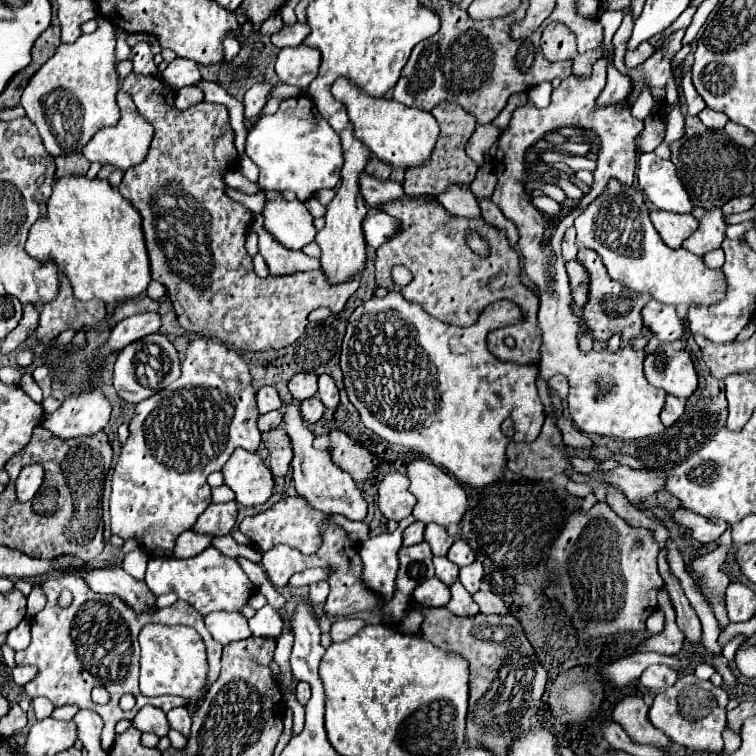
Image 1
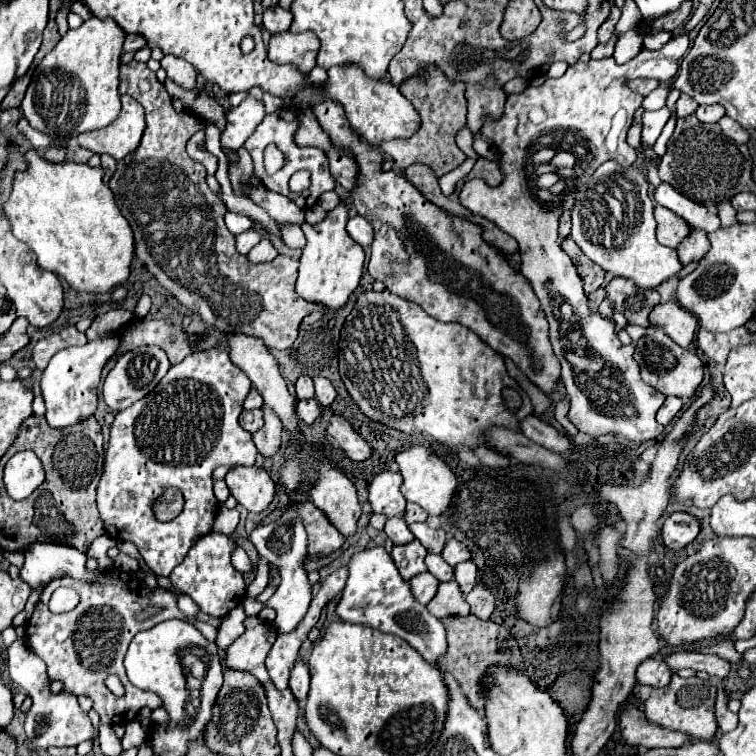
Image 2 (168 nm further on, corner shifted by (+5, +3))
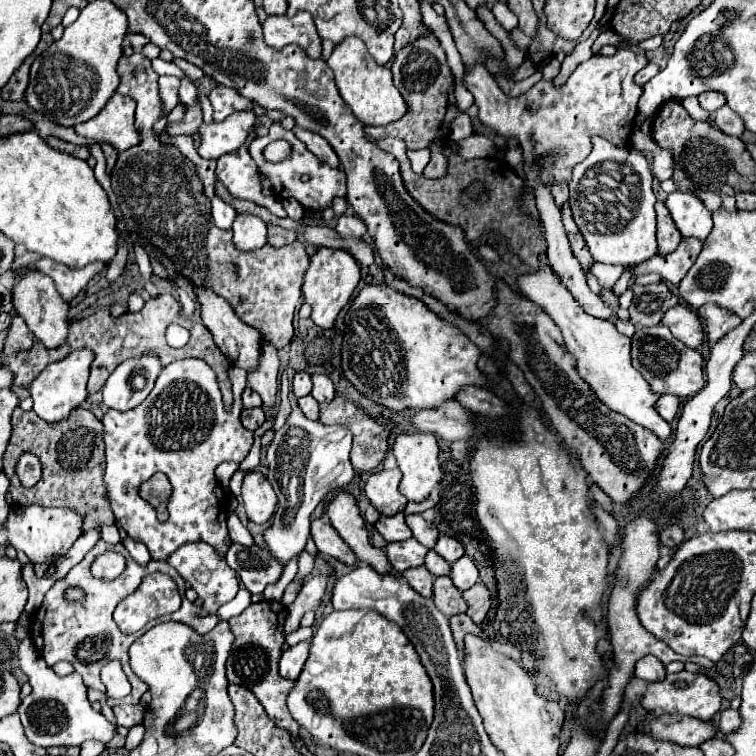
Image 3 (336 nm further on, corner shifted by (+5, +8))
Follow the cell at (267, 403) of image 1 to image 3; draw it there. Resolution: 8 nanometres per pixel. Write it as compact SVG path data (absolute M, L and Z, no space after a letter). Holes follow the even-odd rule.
M252 388L244 390L242 402L244 402L244 408L258 408L258 406L262 406L262 398Z

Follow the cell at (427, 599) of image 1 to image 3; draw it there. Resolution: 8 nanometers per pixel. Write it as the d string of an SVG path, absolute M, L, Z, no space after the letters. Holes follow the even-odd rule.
M418 566L418 568L410 568L406 572L402 572L402 576L410 576L410 578L404 578L420 596L424 598L432 598L432 582L434 582L434 576L426 570L426 566Z

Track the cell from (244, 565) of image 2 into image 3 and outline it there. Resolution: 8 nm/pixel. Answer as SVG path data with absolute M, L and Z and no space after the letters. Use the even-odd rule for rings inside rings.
M232 544L226 554L226 562L252 594L262 594L268 584L276 584L284 570L268 548L260 548L256 544L250 548Z

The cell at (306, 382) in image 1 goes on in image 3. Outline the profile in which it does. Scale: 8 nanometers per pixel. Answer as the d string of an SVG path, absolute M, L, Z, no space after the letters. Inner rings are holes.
M298 372L298 374L294 376L294 380L292 380L292 392L294 392L294 396L296 396L296 398L302 398L302 396L310 394L310 390L312 390L310 374Z

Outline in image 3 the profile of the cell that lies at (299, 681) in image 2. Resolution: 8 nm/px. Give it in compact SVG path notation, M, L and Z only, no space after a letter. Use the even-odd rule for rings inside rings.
M298 642L296 646L286 648L280 658L280 674L284 678L296 680L302 672L306 658L308 658L308 652L310 652L310 642Z

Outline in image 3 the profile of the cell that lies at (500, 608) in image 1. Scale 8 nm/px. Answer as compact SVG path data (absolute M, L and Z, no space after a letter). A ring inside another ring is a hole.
M478 582L478 584L474 584L470 590L466 590L464 594L464 600L466 600L466 604L468 604L468 616L476 622L476 624L482 624L484 622L484 618L486 618L486 614L488 614L488 610L490 610L490 592L488 592L488 588L482 584L482 582Z

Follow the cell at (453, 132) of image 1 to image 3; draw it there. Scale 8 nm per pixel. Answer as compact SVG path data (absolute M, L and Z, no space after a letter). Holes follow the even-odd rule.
M428 32L426 36L420 36L420 40L414 40L414 44L406 44L402 48L390 66L394 74L394 86L400 90L402 98L406 100L406 116L394 124L386 126L366 126L364 132L370 140L380 140L380 138L400 138L406 142L408 150L420 150L428 148L432 150L430 164L424 168L424 178L440 178L446 174L446 156L442 154L442 146L446 144L446 136L450 132L448 122L456 110L456 100L454 100L454 74L446 62L446 52L442 50L440 42Z

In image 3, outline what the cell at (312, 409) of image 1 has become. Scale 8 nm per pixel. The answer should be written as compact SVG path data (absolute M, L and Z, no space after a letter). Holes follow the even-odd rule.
M310 394L304 398L298 398L298 406L310 420L318 420L318 402Z

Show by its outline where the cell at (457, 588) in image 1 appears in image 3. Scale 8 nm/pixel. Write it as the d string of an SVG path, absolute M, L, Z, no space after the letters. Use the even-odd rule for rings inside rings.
M448 576L436 578L434 580L434 596L432 596L436 608L448 618L448 616L456 616L456 614L464 614L466 612L466 602L462 598L462 592L452 584L452 580Z

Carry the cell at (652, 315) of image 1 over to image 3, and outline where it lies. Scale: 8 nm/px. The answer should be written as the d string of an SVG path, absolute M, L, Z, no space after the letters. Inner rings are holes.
M678 304L676 308L668 310L662 318L662 324L666 328L670 328L672 336L678 338L680 342L684 342L688 348L696 350L704 342L702 322L698 320L698 314L694 310L690 310L688 306Z

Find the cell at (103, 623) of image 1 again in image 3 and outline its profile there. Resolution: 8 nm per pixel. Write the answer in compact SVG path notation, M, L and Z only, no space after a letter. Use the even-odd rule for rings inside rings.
M98 540L96 546L86 554L86 558L84 558L80 564L76 564L62 580L58 580L58 582L46 592L44 602L42 602L42 606L38 608L36 618L32 620L32 638L34 638L34 644L36 644L36 648L40 650L42 658L46 660L46 664L54 666L54 664L60 662L60 660L70 662L70 664L74 666L74 670L84 678L84 684L86 684L88 688L96 688L96 690L100 690L100 692L106 692L106 686L104 686L102 680L100 680L100 668L102 668L106 662L110 662L112 658L120 658L122 666L124 666L124 672L126 672L126 676L128 676L128 680L130 680L130 684L132 684L132 692L130 692L130 696L126 696L126 698L122 698L122 700L108 698L106 702L108 702L108 706L116 706L116 704L120 704L120 702L124 702L124 704L138 704L140 696L148 690L148 684L146 684L146 682L140 682L140 680L136 678L134 670L130 668L130 656L128 656L130 644L132 644L140 634L144 634L148 628L160 624L160 622L180 622L180 624L190 626L190 628L192 628L194 632L198 632L198 634L208 634L208 632L220 622L220 618L218 618L216 614L206 614L204 618L198 618L198 614L200 614L200 606L196 606L194 602L190 602L190 600L184 596L184 580L182 580L182 576L180 576L172 566L168 566L164 560L150 560L146 566L140 566L140 564L134 562L134 558L128 554L128 550L122 546L122 542L120 542L120 544L108 544L108 542L104 542L104 540ZM106 550L120 552L120 554L126 558L126 570L124 570L116 580L98 580L98 578L94 578L94 576L90 574L90 564L92 564L92 560L94 560L98 554L106 552ZM150 572L164 572L164 574L170 574L170 576L176 580L178 590L180 590L180 594L182 594L182 606L180 606L174 614L170 614L170 616L164 616L164 618L158 618L158 620L148 622L148 624L146 624L142 630L138 630L136 634L122 634L122 632L118 630L118 626L114 624L112 612L114 612L114 608L116 608L128 594L132 594L132 592L140 586L142 578L144 578L146 574L150 574ZM68 588L80 588L80 590L84 592L84 602L70 602L70 600L66 600L64 594L66 594Z

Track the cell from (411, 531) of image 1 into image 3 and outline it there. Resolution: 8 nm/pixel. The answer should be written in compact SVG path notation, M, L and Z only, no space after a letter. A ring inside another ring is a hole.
M396 514L396 516L380 516L374 524L374 528L382 534L382 538L386 542L398 542L398 540L406 540L412 538L410 528L404 522L404 514Z

